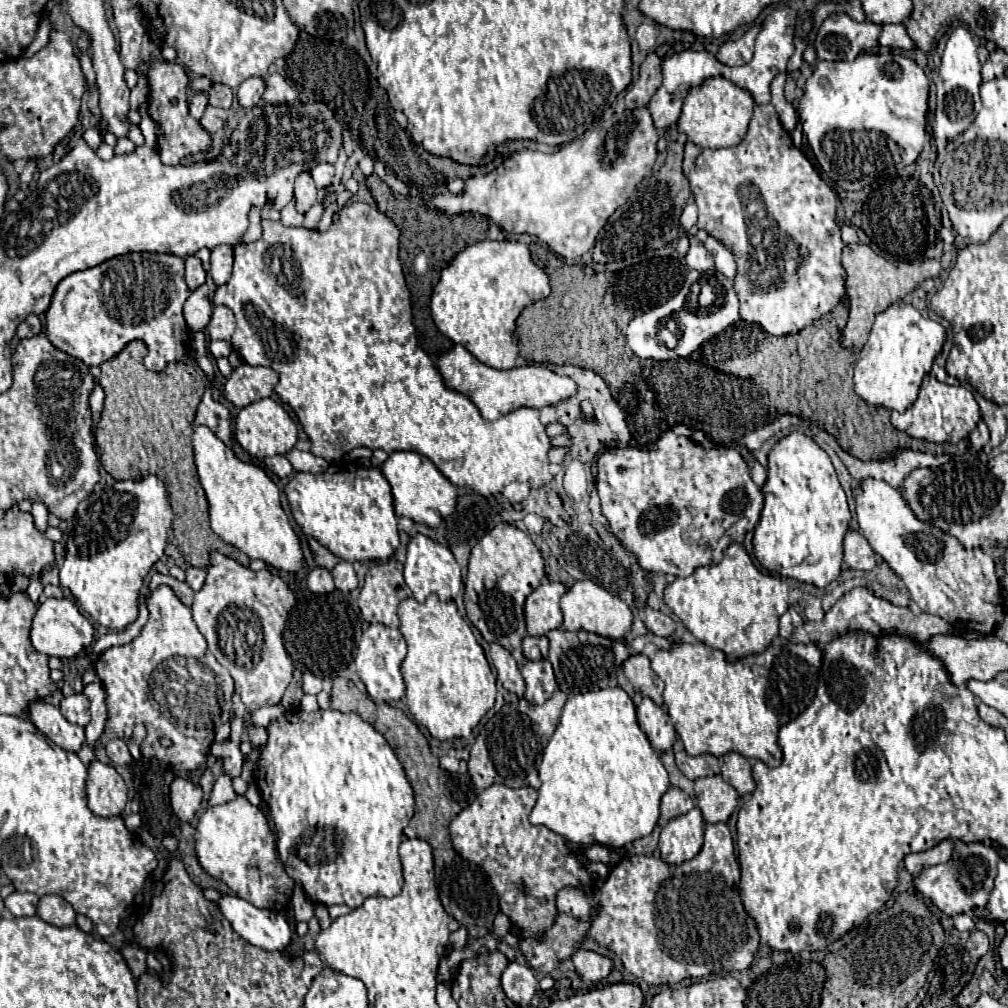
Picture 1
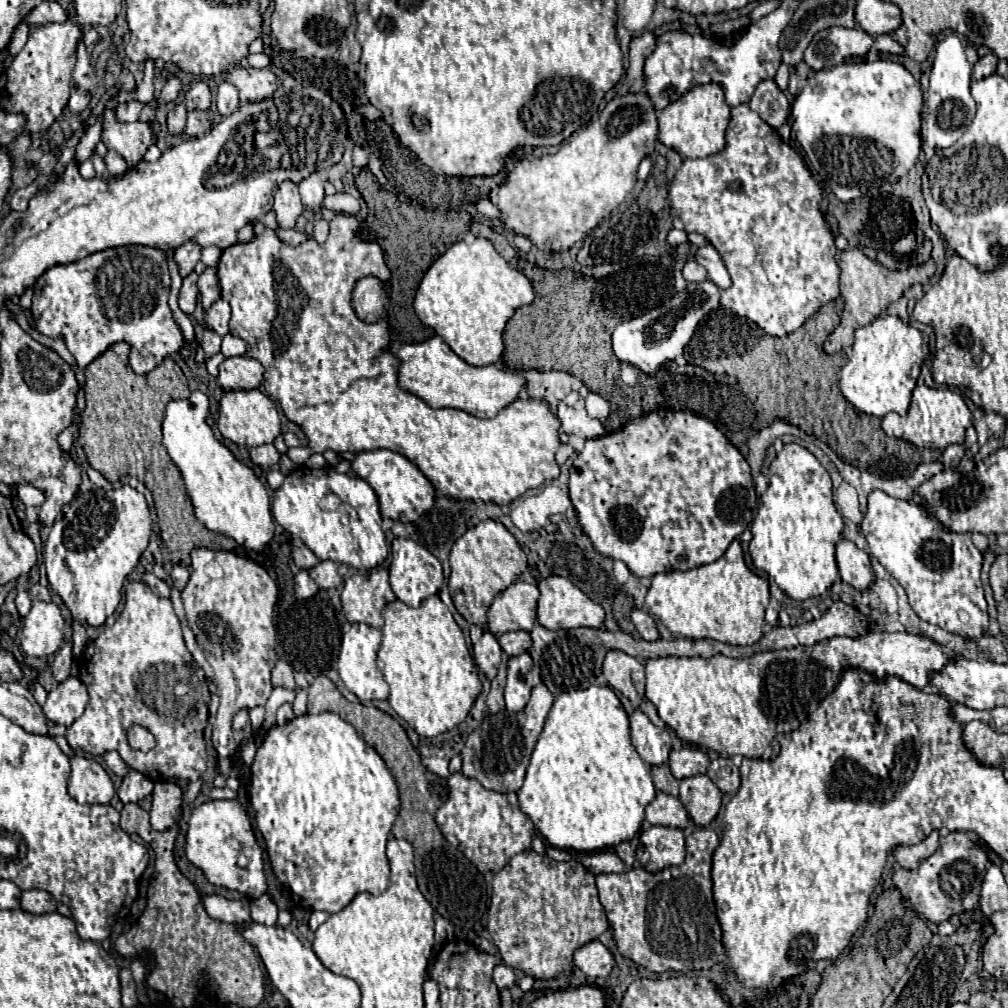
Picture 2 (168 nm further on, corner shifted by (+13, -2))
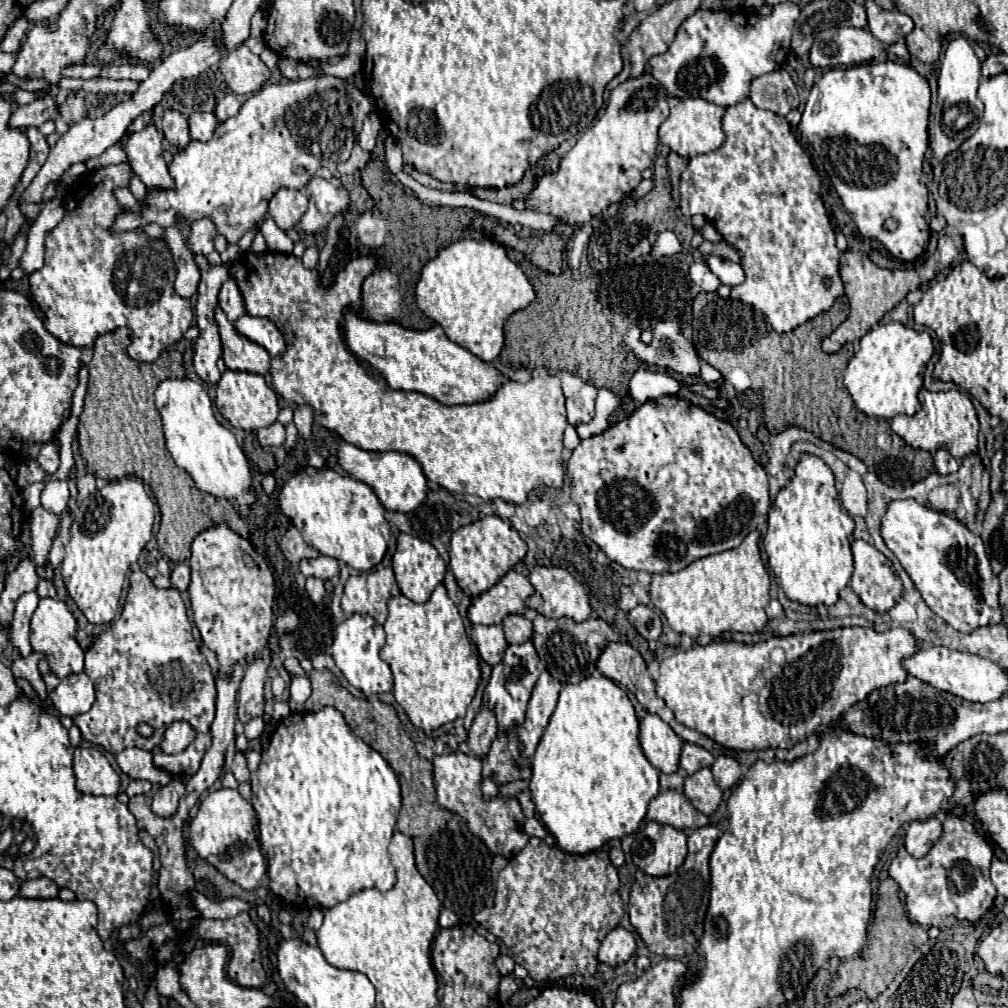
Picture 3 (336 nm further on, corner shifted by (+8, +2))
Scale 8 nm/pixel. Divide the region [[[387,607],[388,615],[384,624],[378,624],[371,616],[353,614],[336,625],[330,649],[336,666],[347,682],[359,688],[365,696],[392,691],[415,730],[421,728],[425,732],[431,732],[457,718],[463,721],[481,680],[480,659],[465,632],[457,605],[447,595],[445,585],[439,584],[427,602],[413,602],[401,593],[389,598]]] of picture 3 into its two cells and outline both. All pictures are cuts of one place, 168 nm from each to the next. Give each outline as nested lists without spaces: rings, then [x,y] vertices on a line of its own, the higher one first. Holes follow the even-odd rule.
[[[439,584],[427,602],[413,602],[401,593],[399,596],[389,598],[387,607],[387,620],[382,624],[386,644],[381,648],[380,657],[391,668],[394,678],[393,696],[411,720],[412,728],[431,732],[457,718],[463,721],[481,680],[480,659],[470,637],[465,632],[457,605],[447,595],[445,585]]]
[[[353,614],[334,628],[330,654],[347,682],[359,688],[365,696],[388,693],[393,689],[394,678],[391,668],[380,657],[381,648],[385,644],[386,635],[382,624],[378,624],[371,616]]]

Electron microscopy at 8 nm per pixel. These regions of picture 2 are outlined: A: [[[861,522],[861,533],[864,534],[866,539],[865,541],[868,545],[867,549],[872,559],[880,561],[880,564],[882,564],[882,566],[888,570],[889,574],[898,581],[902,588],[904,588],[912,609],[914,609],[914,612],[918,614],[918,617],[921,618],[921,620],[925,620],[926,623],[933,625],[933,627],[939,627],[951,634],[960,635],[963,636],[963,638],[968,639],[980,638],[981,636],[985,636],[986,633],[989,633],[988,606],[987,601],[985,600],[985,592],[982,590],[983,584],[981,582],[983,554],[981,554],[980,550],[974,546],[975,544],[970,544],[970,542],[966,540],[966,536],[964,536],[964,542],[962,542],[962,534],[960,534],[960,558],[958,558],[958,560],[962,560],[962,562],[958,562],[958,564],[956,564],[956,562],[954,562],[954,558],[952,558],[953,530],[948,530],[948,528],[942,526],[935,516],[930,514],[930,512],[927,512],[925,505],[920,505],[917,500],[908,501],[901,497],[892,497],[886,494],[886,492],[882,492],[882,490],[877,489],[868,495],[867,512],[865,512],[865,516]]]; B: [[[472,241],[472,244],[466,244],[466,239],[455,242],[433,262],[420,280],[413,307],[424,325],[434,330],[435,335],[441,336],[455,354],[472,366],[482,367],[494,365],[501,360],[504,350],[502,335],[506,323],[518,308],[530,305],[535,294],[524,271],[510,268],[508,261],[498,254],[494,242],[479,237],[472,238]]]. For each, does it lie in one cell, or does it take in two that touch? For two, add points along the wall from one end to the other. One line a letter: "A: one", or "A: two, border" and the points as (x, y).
A: one
B: one

